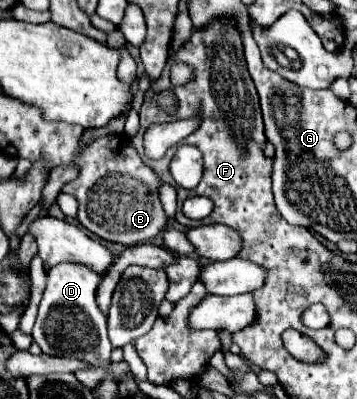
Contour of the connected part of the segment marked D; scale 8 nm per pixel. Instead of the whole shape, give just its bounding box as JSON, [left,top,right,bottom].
[33,264,111,368]

